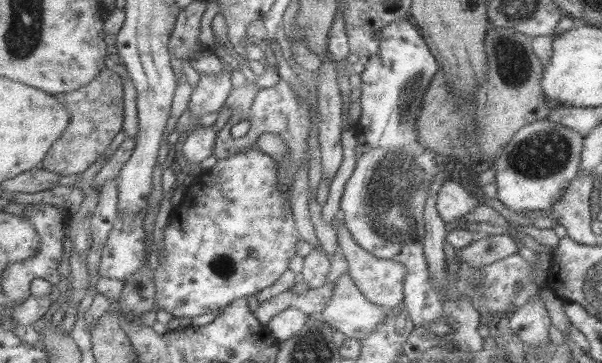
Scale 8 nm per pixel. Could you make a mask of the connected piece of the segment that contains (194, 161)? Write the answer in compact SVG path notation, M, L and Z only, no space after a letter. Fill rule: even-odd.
M213 126L199 127L189 135L189 140L184 144L183 150L187 159L187 175L195 177L190 170L192 165L199 165L203 160L211 158L211 155L216 153L216 145L219 138L219 133Z

